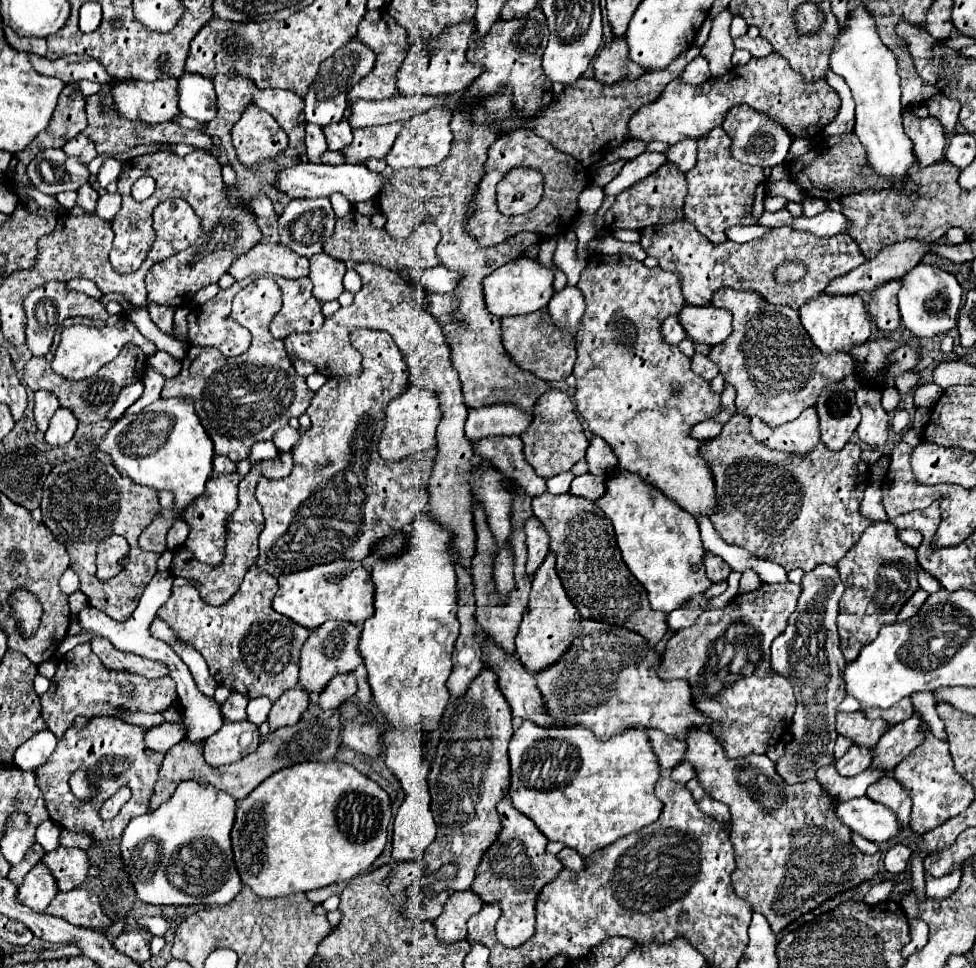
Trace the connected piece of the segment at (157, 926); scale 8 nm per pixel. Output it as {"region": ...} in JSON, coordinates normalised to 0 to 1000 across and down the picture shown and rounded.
{"region":[[[145,947],[140,952],[156,967],[168,967],[172,961],[172,952],[166,947]]]}

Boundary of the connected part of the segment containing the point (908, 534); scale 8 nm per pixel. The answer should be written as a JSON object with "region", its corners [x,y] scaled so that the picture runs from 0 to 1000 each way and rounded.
{"region":[[[935,546],[919,548],[919,552],[923,559],[935,565],[938,568],[941,567],[946,557],[945,552],[942,549]]]}

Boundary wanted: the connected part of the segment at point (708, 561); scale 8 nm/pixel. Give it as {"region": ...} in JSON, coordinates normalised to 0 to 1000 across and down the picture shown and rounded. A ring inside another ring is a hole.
{"region":[[[725,571],[721,573],[721,586],[723,586],[723,594],[730,602],[738,602],[742,598],[746,598],[746,592],[748,592],[748,586],[734,573]]]}

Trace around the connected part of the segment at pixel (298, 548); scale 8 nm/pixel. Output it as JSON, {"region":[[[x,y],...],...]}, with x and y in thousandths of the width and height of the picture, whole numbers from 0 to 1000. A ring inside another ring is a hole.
{"region":[[[365,340],[359,346],[359,354],[371,367],[371,385],[365,389],[336,392],[332,400],[322,406],[320,416],[314,423],[316,431],[320,433],[320,441],[299,462],[299,489],[287,497],[266,497],[262,505],[262,515],[273,534],[273,544],[266,551],[264,582],[266,588],[283,596],[344,577],[373,580],[389,557],[422,540],[422,536],[426,536],[426,532],[439,520],[439,493],[443,489],[449,464],[430,466],[408,478],[393,478],[385,466],[393,435],[393,420],[416,404],[418,377],[414,375],[406,354],[402,354],[402,348],[393,342]],[[332,468],[344,468],[344,480],[336,480],[334,485],[326,487],[322,480],[324,476],[332,474]]]}

